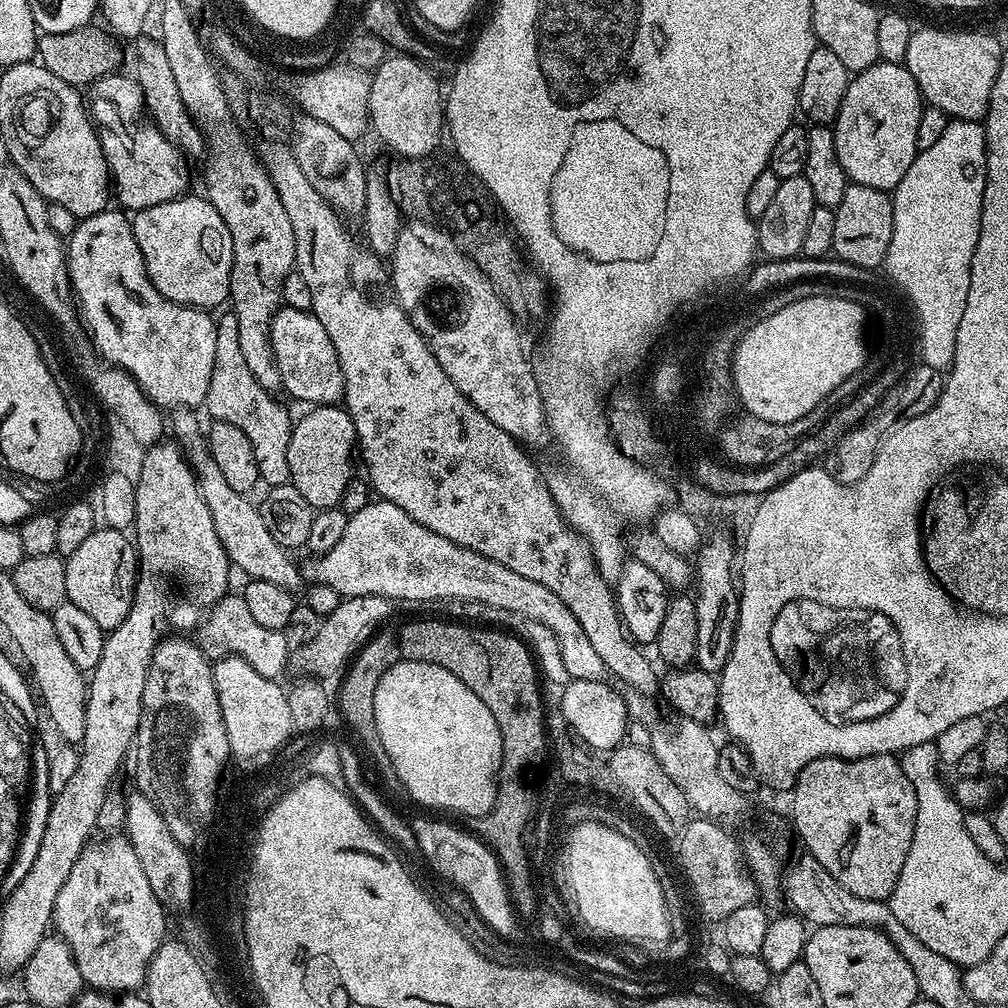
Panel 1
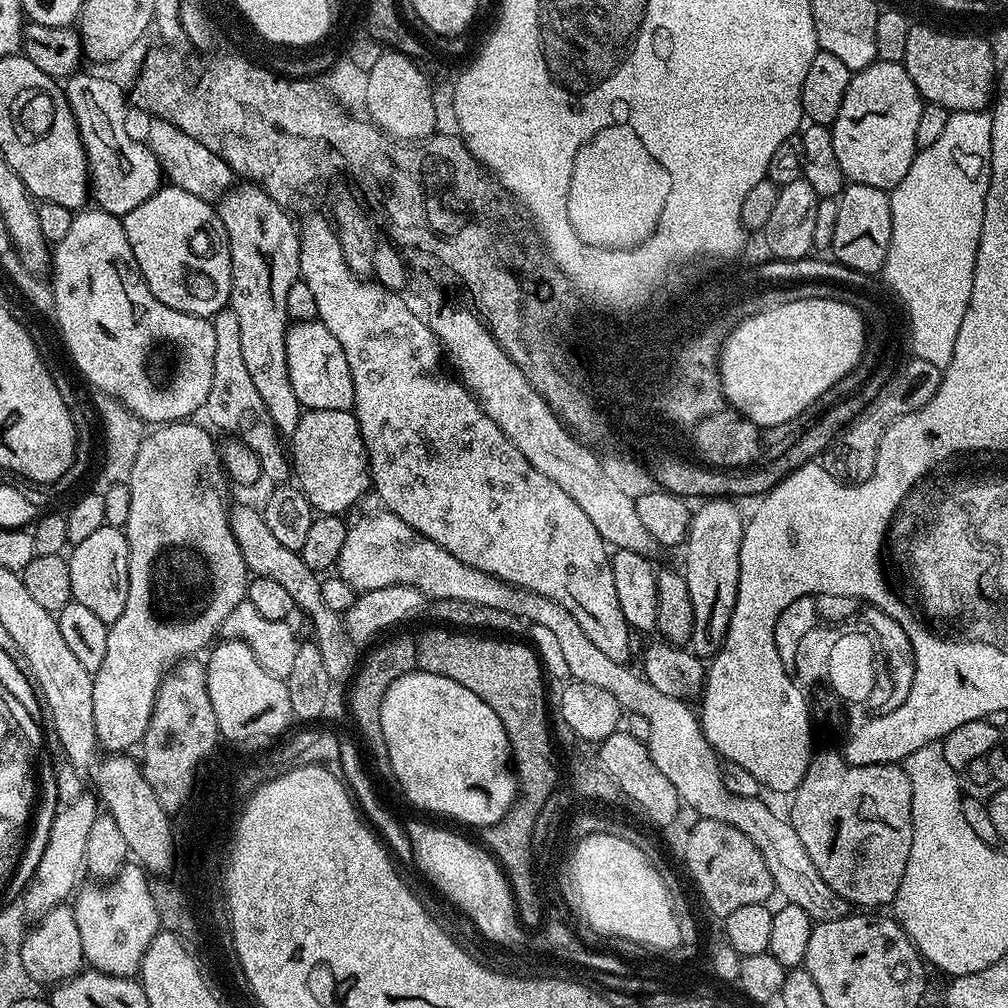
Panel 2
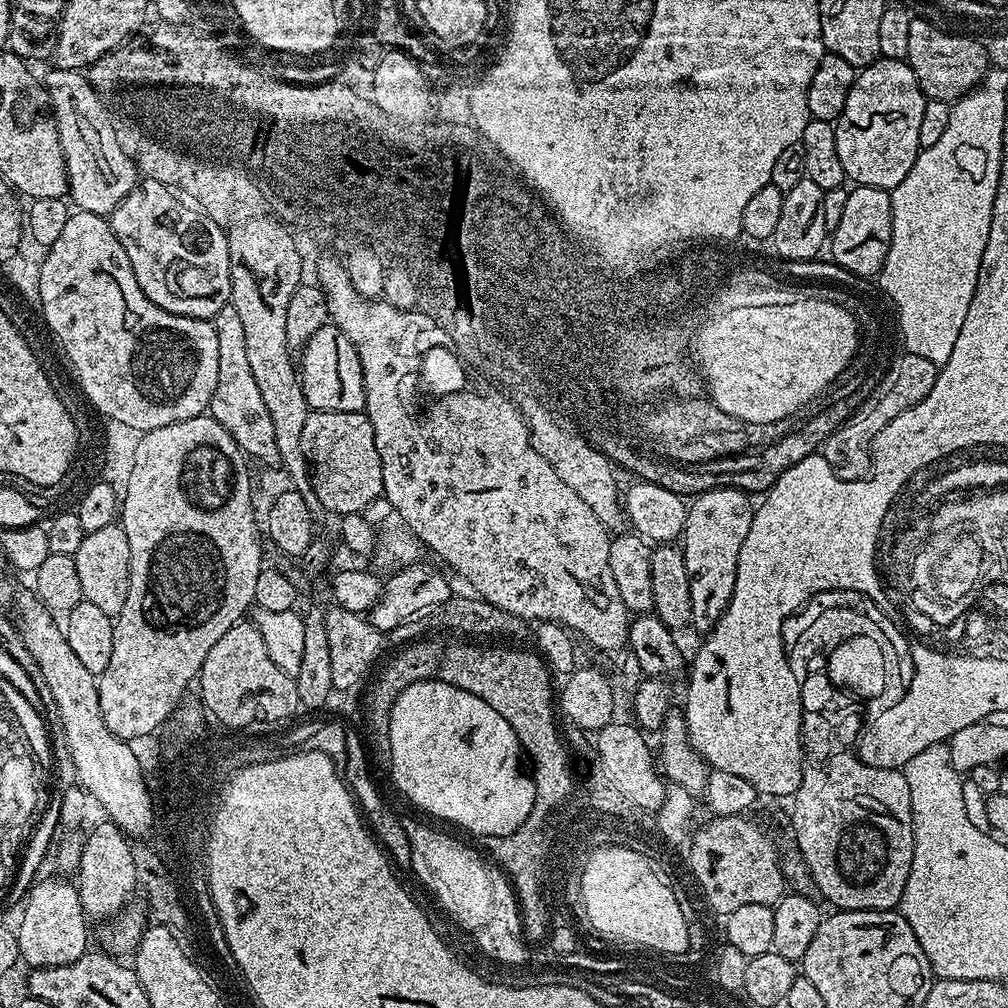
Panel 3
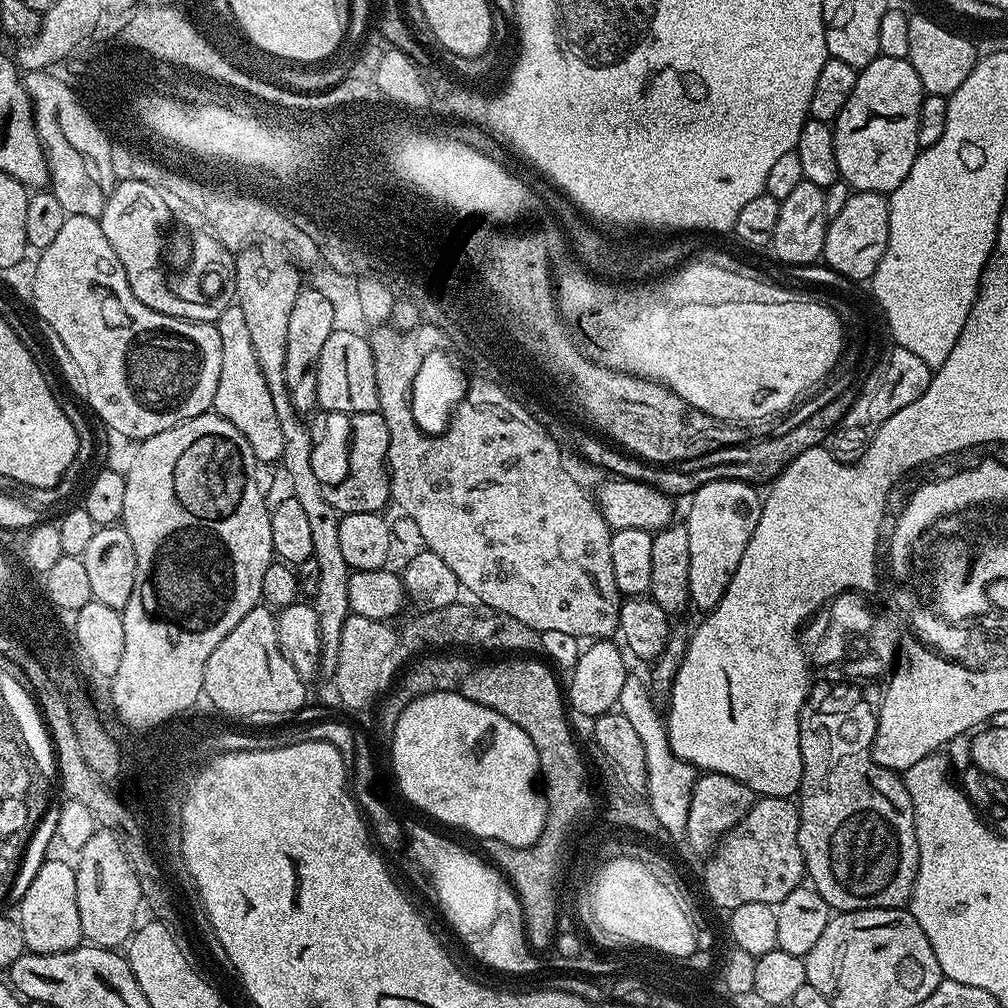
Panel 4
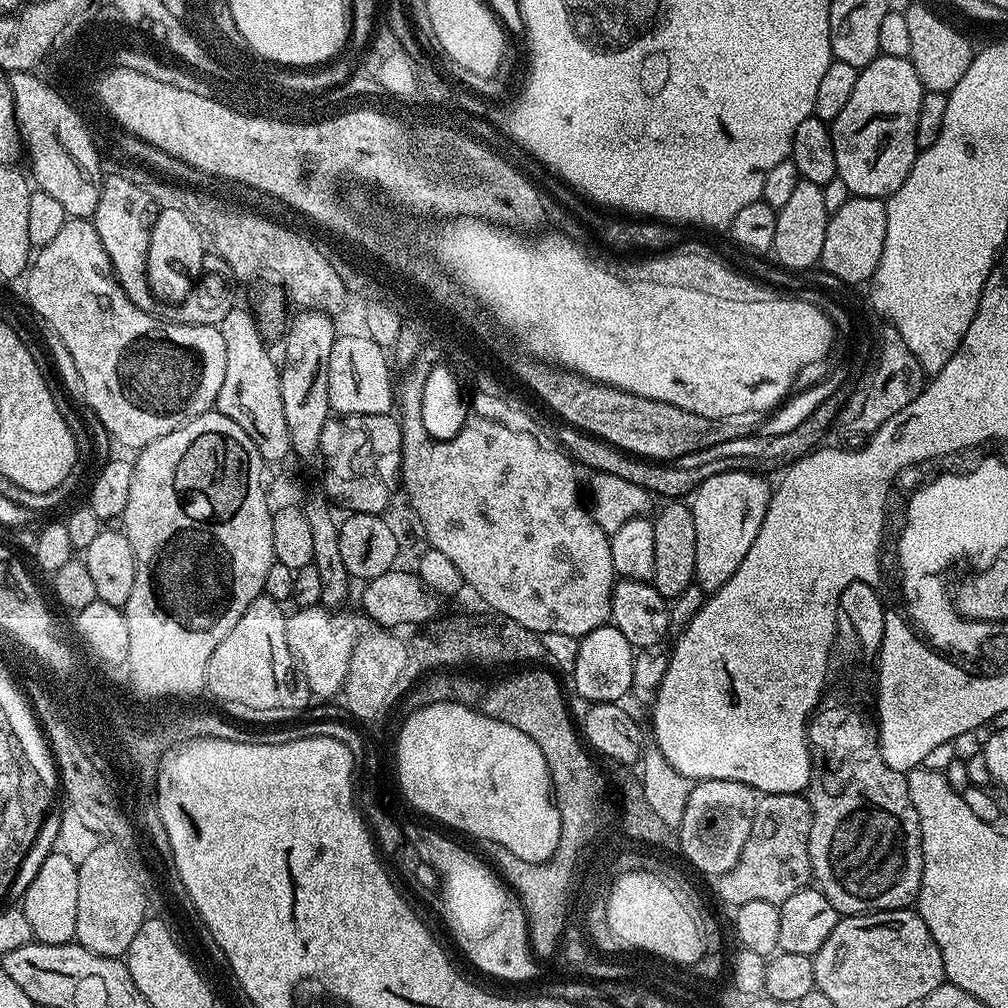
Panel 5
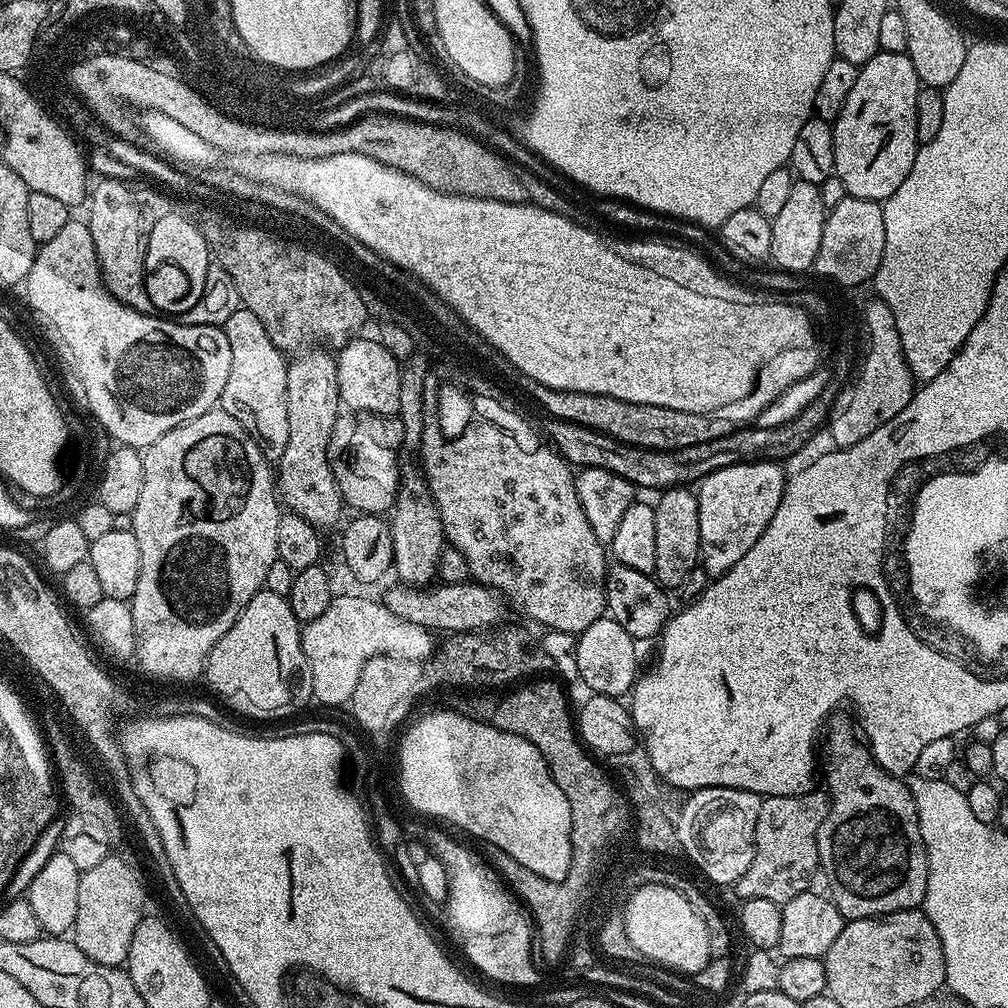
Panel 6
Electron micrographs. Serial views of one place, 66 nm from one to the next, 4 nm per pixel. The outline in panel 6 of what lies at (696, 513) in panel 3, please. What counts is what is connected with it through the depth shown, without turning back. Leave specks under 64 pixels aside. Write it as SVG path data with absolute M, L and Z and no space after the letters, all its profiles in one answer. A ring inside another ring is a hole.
M755 460L752 464L731 464L722 470L714 470L705 480L699 481L698 534L700 535L700 563L715 578L726 574L742 554L758 542L766 530L778 502L782 502L786 472L779 463L771 460Z

